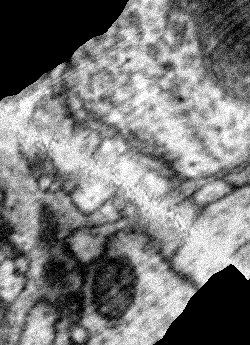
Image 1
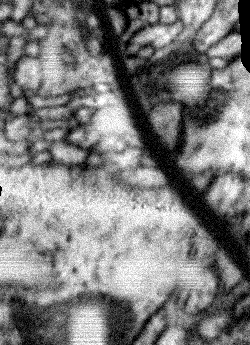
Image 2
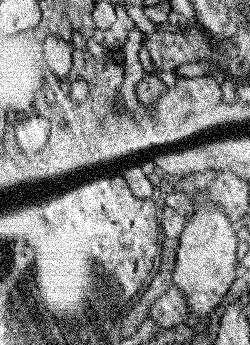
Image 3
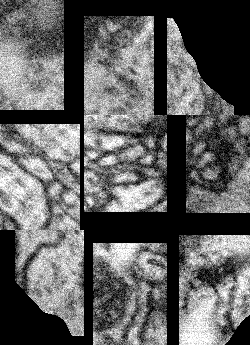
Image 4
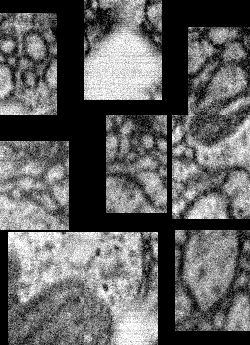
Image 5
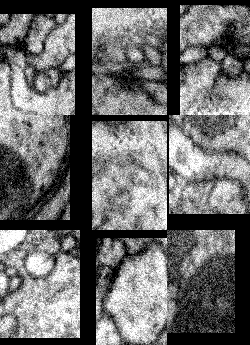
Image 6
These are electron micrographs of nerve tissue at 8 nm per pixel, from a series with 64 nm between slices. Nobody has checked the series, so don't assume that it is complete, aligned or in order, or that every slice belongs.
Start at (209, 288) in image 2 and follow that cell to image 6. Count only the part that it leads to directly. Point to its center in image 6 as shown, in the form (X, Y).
(100, 338)

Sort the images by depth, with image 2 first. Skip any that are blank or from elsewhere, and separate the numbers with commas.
2, 1, 4, 5, 3, 6

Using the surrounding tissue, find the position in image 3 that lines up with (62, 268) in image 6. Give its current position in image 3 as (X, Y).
(79, 68)

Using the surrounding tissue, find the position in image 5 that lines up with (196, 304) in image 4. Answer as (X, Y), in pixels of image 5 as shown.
(196, 57)

